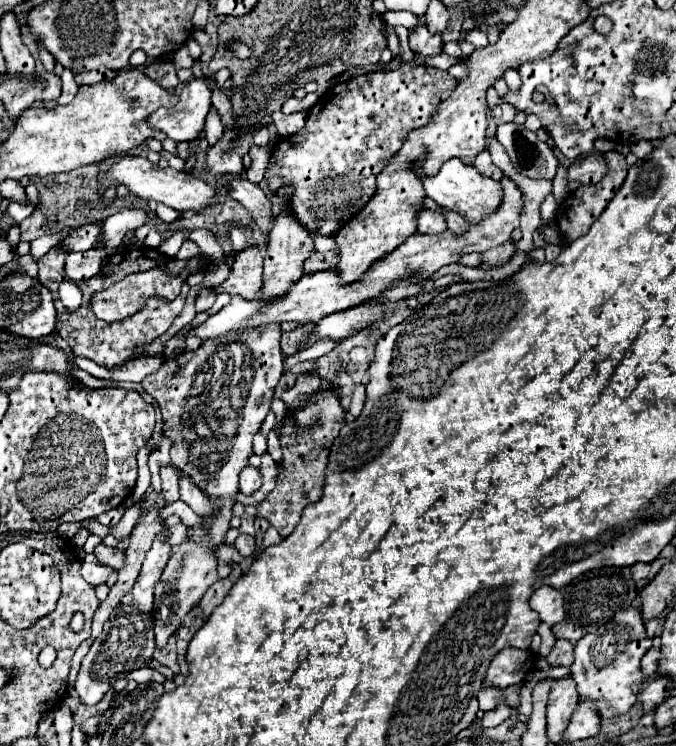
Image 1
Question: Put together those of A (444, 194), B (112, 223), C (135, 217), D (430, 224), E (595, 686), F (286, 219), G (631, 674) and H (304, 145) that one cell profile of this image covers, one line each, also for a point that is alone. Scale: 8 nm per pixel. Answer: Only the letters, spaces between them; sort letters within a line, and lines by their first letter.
A
B C
D
E G
F
H

